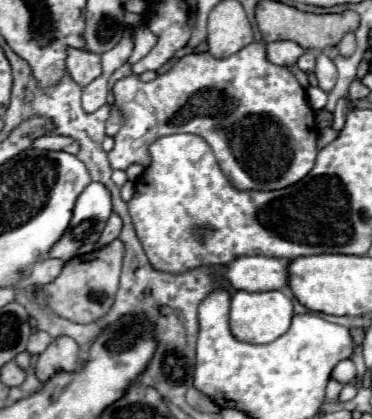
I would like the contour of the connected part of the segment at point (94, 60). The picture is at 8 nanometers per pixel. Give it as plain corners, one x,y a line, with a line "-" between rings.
68,47
68,55
66,55
66,67
72,73
74,81
80,85
88,85
90,81
94,81
96,77
100,77
102,67
100,67
100,57
82,49
74,49

